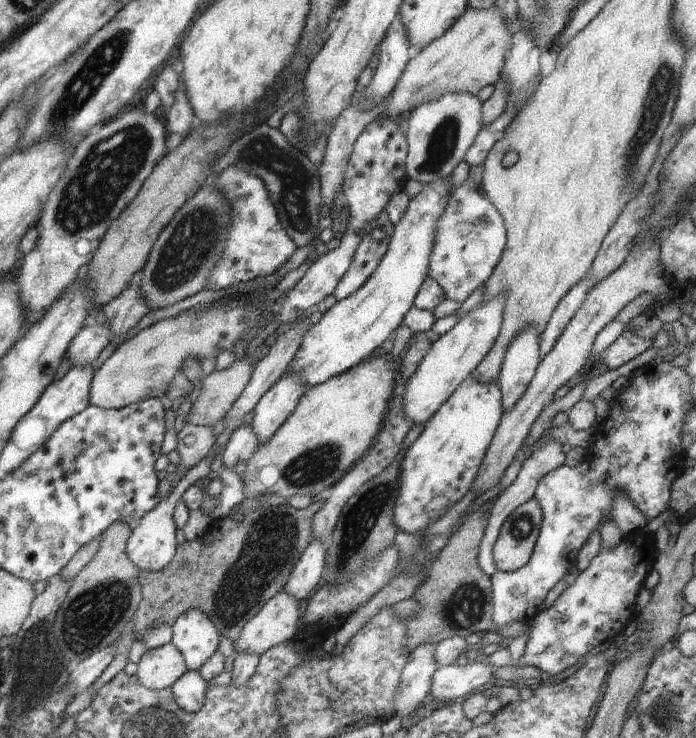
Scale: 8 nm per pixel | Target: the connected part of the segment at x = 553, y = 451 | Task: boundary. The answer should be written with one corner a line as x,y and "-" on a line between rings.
544,437
543,443
537,448
537,451
534,451
530,457
524,461
514,482
495,500
494,507
489,513
489,519
487,520
487,525
481,543
479,544
479,551
477,554
477,561
479,562
480,568
489,577
497,571
492,551
501,526
516,508
535,496
535,490
541,478
544,478
547,474
550,474
550,472
555,471
557,468
564,466
565,455
566,454
562,453
562,446
557,440
554,440
552,437

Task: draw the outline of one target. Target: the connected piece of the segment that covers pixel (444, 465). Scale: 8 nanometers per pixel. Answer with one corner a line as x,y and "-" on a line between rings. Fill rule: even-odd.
473,374
466,377
452,393
452,396
442,404
438,412
425,424
420,436
406,451
405,456
401,459
398,475
400,486
393,506
393,525
398,532
422,533
439,517
443,517
471,490
472,483
504,413
501,405
501,390
497,382
498,379
495,379
485,385
481,381
477,381

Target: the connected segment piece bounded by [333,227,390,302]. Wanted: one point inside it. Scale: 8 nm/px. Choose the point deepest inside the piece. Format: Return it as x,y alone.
365,261

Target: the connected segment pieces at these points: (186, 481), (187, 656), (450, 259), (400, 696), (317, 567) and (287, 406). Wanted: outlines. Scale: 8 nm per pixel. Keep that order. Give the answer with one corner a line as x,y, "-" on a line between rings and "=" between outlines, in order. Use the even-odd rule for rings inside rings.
214,446
208,457
202,459
193,469
186,471
167,496
166,500
161,500
156,508
146,512
144,516
141,516
140,520
138,520
134,528
132,528
130,538
127,540
126,552
128,558
130,558
140,570
162,570
174,558
178,545
176,543
176,526
173,521
173,510
189,486
194,485
198,479
208,476
208,474
212,472
210,463
216,451
217,447
=
201,610
180,613
171,627
171,642
182,653
188,671
198,671
218,651
221,634
=
460,185
451,190
445,211
437,220
436,239
429,258
428,274
451,301
463,303
490,278
504,252
507,239
504,219
481,189
=
430,641
422,643
410,654
401,674
401,683
394,703
395,717
400,720
414,715
426,697
430,697
433,674
439,669
435,659
438,643
=
314,539
294,565
282,591
297,601
306,600
312,595
323,575
325,550
326,548
=
289,370
255,406
250,424
259,444
264,444
288,420
298,406
301,396
308,390

